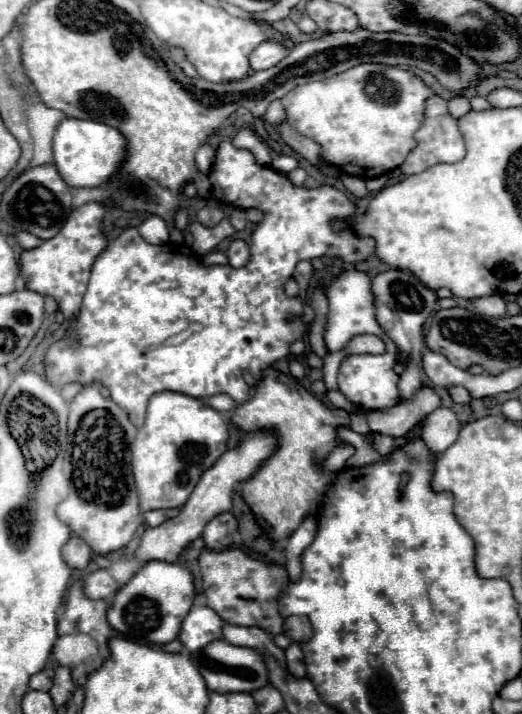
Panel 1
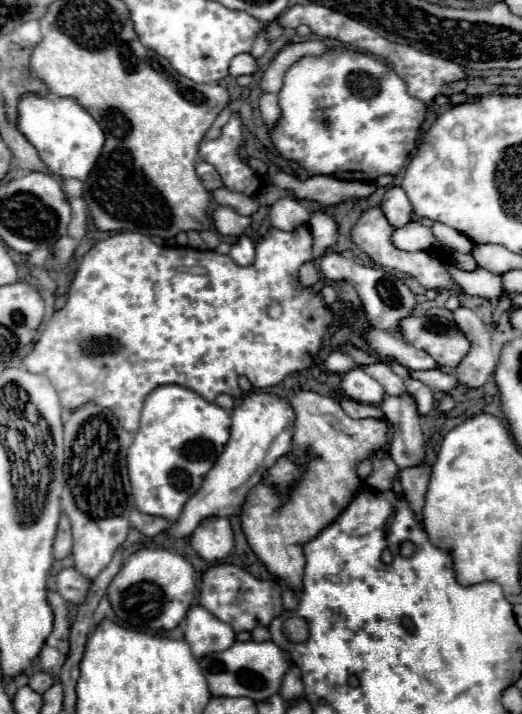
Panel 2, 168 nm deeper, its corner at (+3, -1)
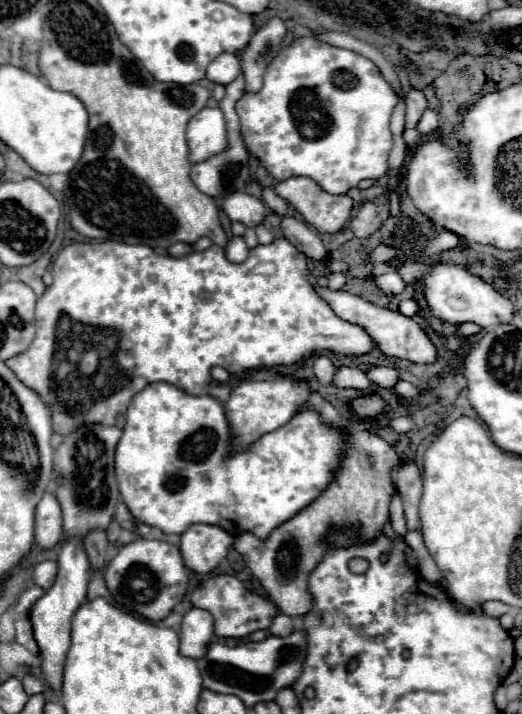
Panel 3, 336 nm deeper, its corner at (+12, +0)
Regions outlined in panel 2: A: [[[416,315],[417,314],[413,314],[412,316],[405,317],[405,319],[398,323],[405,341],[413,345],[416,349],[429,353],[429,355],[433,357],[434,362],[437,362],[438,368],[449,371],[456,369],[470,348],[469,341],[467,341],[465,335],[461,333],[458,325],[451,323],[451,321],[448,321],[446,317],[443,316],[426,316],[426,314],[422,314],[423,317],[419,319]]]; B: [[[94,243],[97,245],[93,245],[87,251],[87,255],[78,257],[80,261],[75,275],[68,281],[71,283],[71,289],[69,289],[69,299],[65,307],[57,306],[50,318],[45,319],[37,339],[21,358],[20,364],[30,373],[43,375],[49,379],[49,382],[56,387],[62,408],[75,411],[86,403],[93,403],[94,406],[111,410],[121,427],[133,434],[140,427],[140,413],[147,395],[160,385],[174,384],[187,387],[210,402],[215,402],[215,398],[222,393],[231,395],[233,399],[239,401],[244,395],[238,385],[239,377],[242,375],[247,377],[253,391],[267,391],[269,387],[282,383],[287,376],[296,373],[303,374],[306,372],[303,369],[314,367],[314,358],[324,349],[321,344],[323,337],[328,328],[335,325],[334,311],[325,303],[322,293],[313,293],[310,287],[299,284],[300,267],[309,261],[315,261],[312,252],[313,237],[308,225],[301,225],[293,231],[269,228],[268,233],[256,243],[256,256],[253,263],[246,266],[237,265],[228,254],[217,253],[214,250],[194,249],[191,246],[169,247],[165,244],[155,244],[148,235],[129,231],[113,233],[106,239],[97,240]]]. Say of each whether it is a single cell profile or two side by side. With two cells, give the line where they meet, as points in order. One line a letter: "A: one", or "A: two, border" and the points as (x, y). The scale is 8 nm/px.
A: one
B: one

